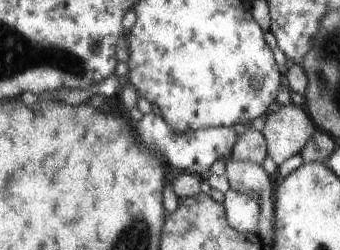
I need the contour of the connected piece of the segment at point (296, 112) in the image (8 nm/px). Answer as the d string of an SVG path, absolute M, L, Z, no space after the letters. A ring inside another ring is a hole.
M294 104L282 105L278 111L265 118L265 126L261 131L267 144L267 156L279 167L288 158L296 156L303 149L303 146L306 146L310 137L316 132L315 130L315 124L304 108Z

